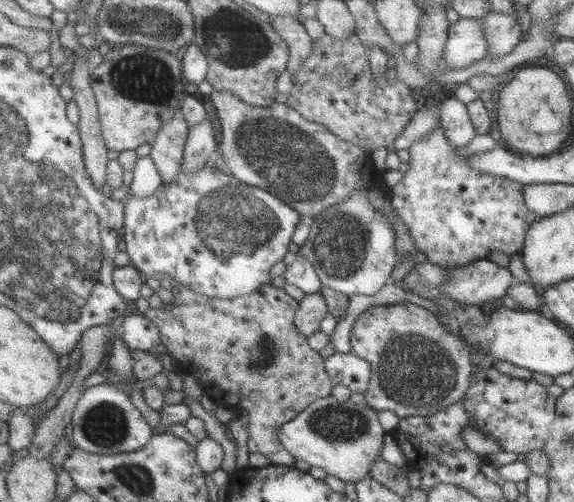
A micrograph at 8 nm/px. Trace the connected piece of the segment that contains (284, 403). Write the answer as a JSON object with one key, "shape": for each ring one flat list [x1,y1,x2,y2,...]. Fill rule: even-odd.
{"shape":[[174,281,173,286,176,298,170,308,151,308,146,313,162,329,162,343,168,347,169,354,174,361,180,361,191,369,191,373,205,386,206,393,219,401,218,405,223,406,228,401,233,403,231,407,248,413,250,452,262,453,275,464,297,465,298,458,286,448,279,431,317,400,331,397,336,386,326,368,325,357,310,344,310,337,296,324,302,302,273,282,251,296,235,299,205,297,193,293,191,287,180,285,179,281]]}

